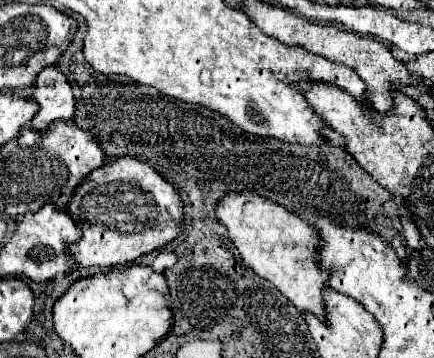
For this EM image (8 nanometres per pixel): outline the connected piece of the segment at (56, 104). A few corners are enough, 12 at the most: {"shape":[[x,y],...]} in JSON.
{"shape":[[53,66],[37,76],[31,122],[45,130],[75,114],[73,90]]}

